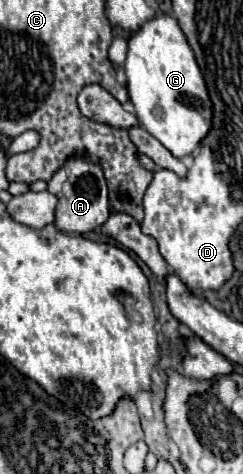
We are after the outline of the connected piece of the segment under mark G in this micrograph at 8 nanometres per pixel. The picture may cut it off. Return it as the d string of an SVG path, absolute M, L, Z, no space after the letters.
M154 16L128 40L124 72L140 124L176 158L190 156L210 132L212 104L194 52L172 16Z

